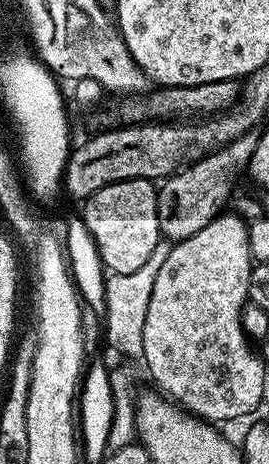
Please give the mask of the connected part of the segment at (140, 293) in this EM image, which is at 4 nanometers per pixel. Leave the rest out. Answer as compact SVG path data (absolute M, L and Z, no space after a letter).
M161 239L154 252L146 263L138 269L122 275L121 273L109 274L105 278L104 293L105 303L103 318L106 319L106 339L109 345L123 358L138 361L143 358L145 345L146 312L149 306L150 294L153 291L159 268L165 263L167 255L172 250L173 244L166 239Z

